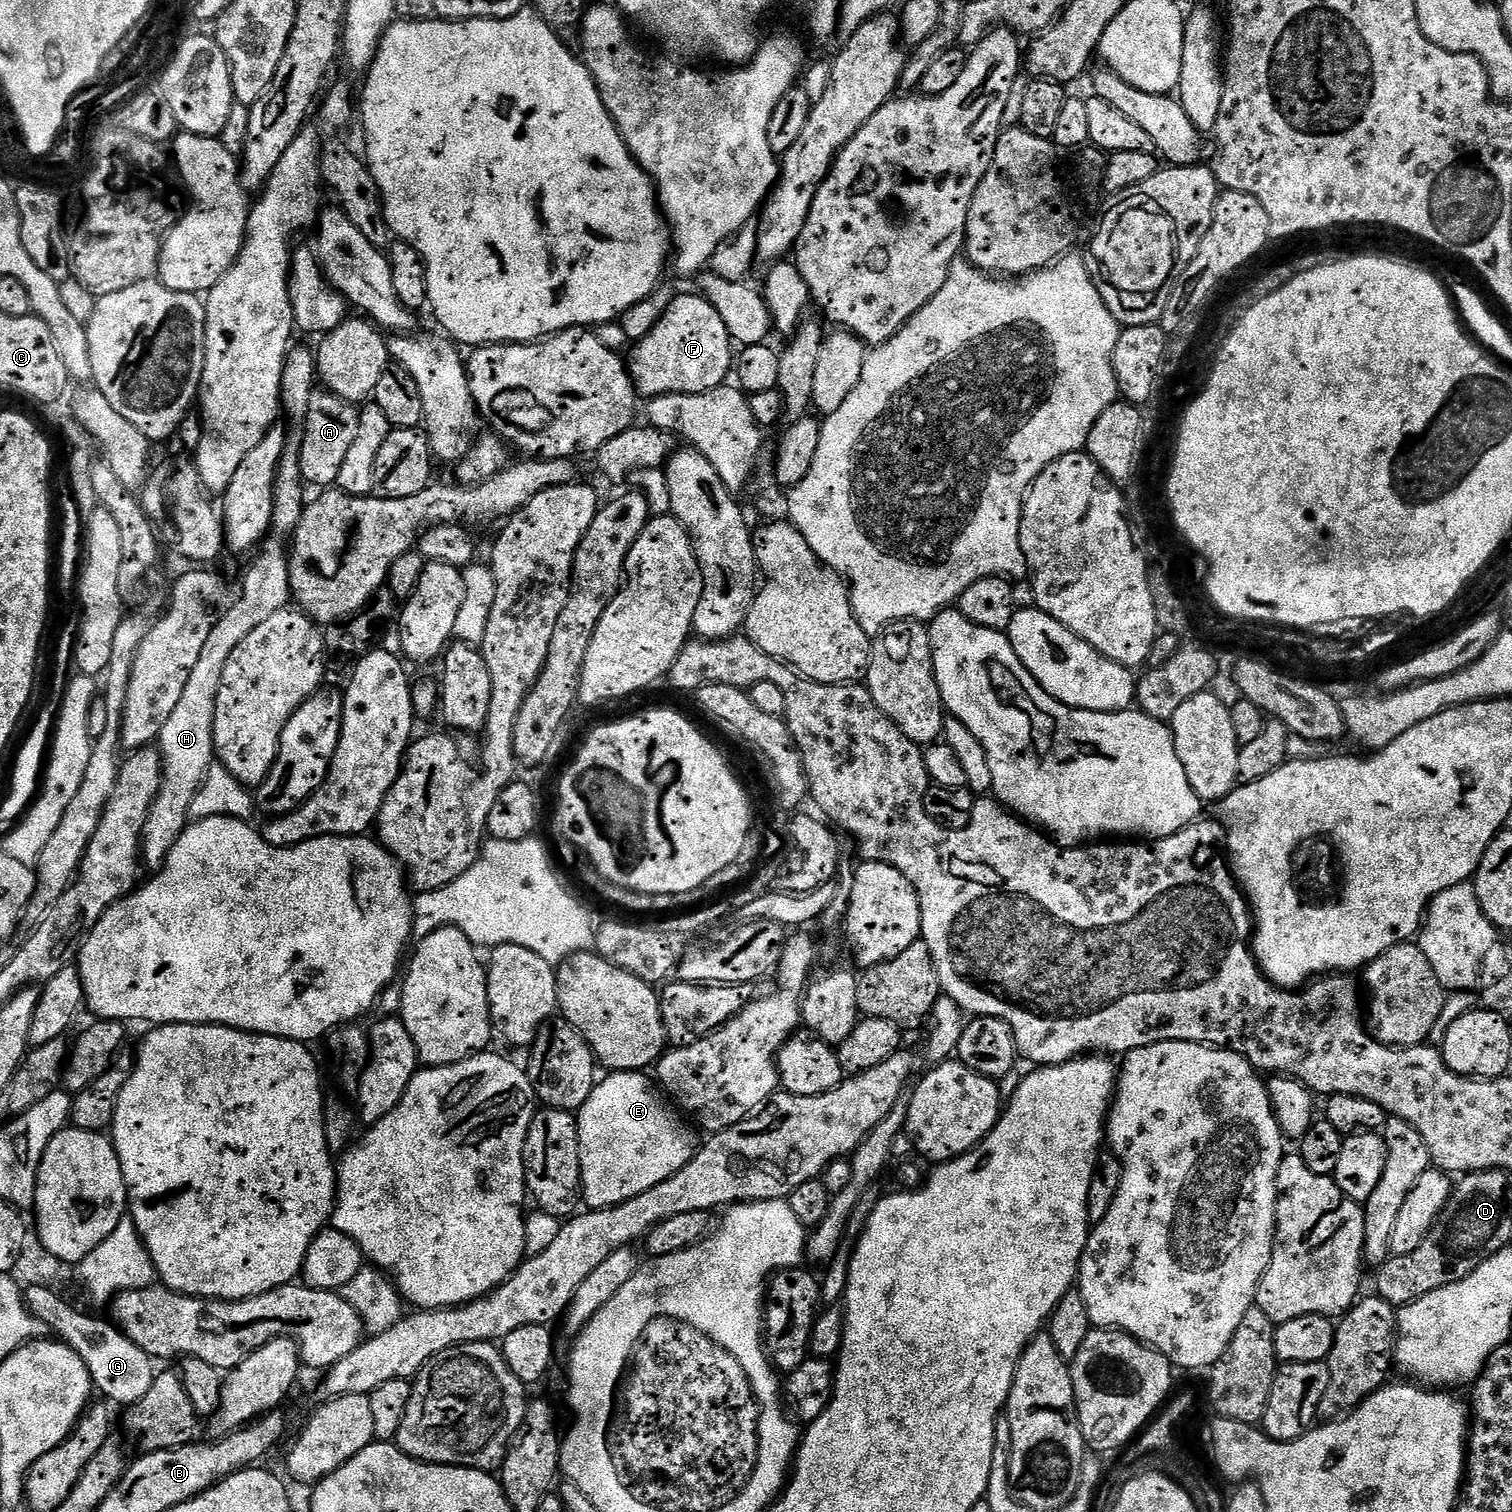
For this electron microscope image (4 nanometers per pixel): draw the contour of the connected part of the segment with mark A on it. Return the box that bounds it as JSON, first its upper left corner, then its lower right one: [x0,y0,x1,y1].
[300,386,360,485]

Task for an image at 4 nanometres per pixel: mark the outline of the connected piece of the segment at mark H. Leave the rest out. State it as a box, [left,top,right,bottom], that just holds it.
[142,539,292,870]

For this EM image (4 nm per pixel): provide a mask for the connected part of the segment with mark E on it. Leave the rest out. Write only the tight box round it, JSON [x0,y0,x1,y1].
[576,1071,698,1209]

